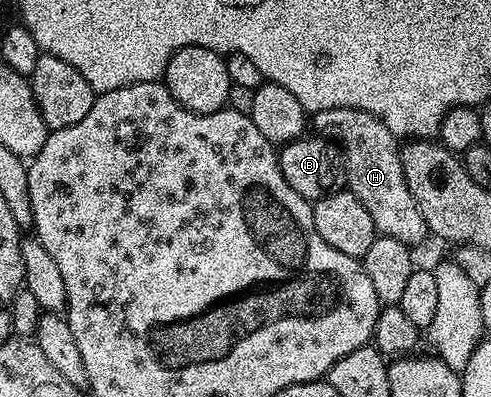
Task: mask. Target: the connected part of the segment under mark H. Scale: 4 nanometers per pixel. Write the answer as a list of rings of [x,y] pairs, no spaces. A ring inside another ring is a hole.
[[[337,107],[313,112],[312,131],[313,134],[340,145],[345,186],[353,195],[360,197],[360,205],[368,209],[378,235],[396,237],[396,241],[407,245],[415,245],[422,238],[427,238],[424,217],[412,193],[408,193],[408,181],[404,181],[400,140],[390,132],[386,120],[360,109]]]

